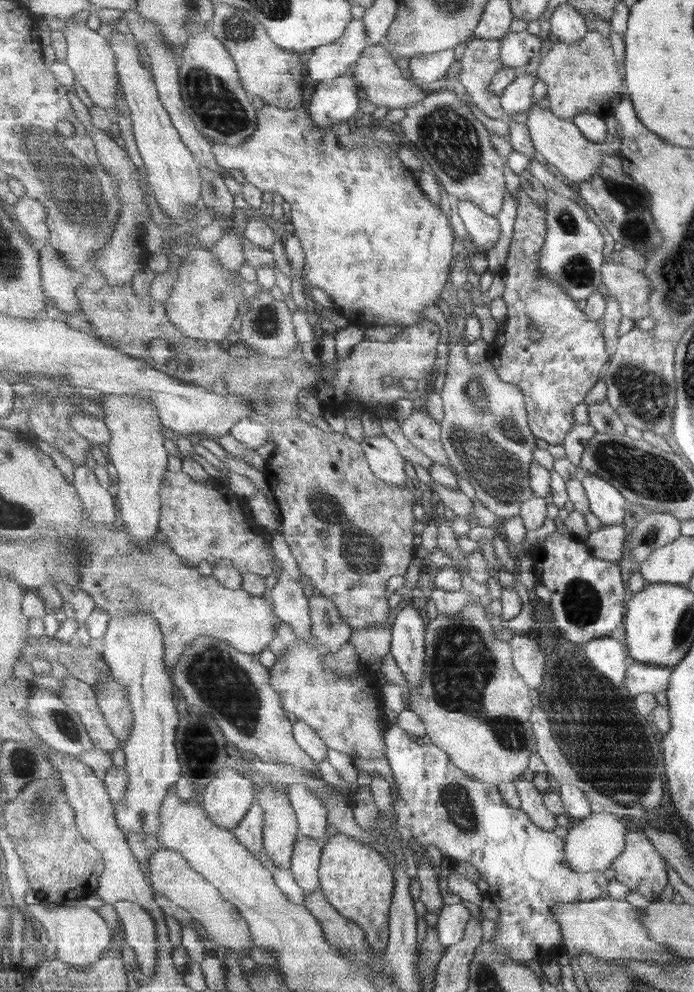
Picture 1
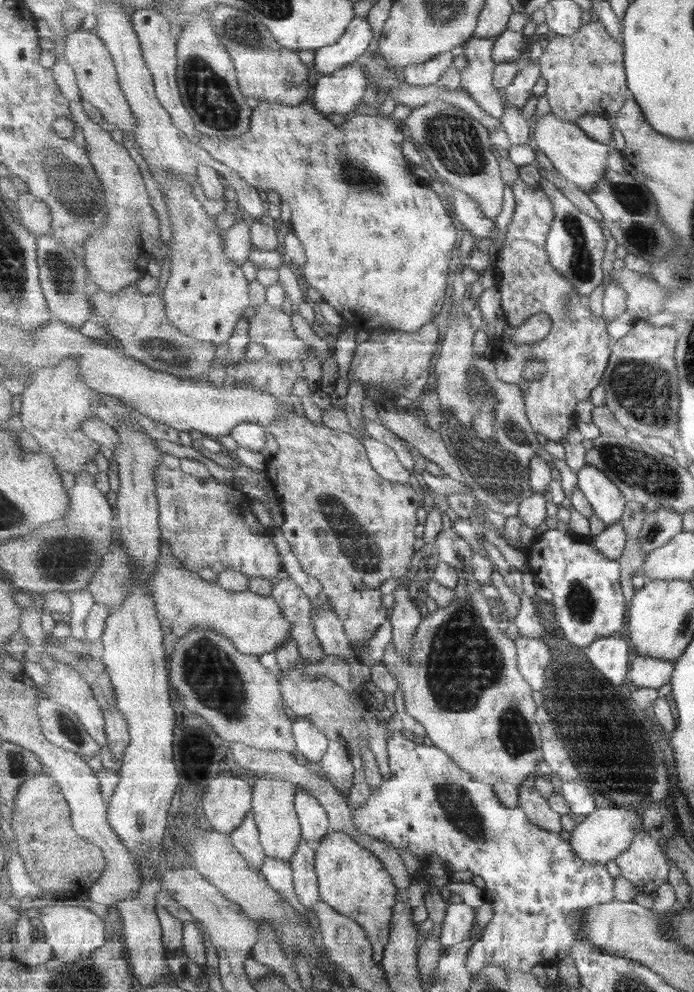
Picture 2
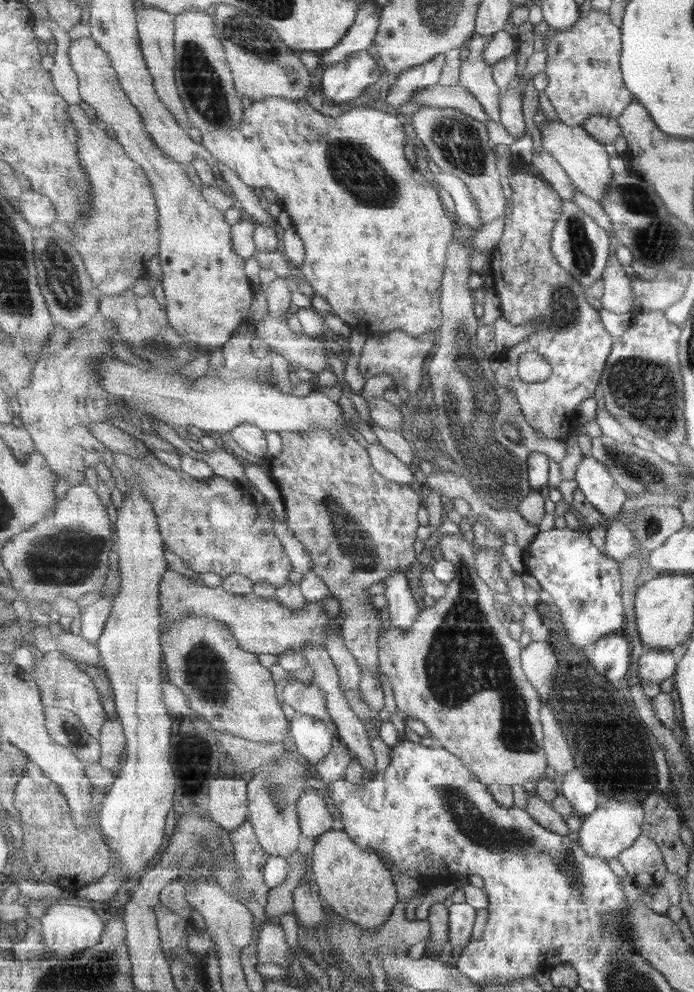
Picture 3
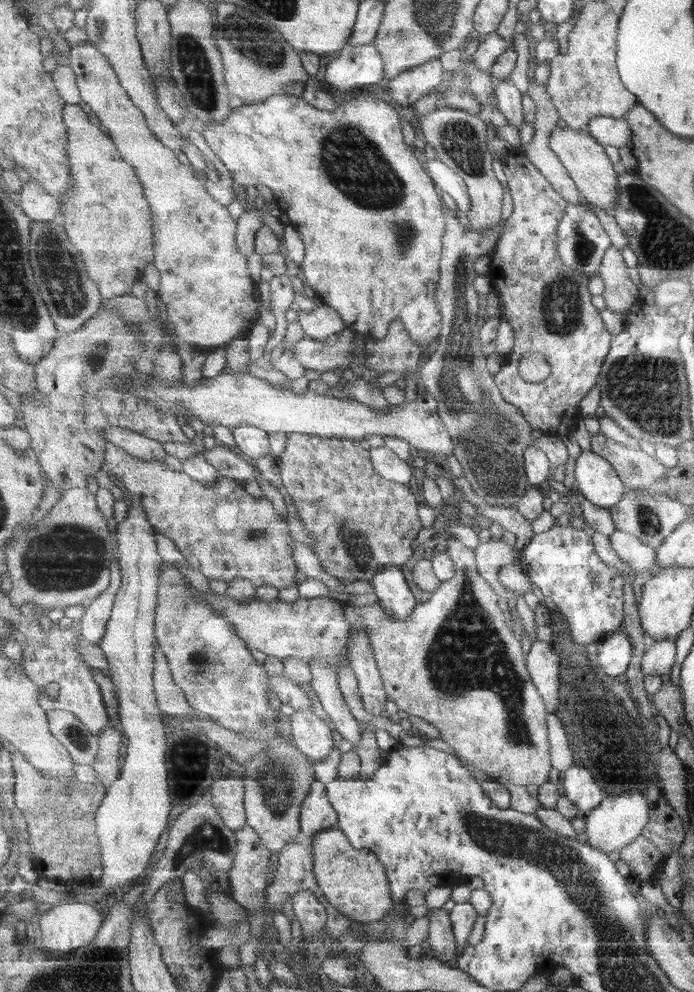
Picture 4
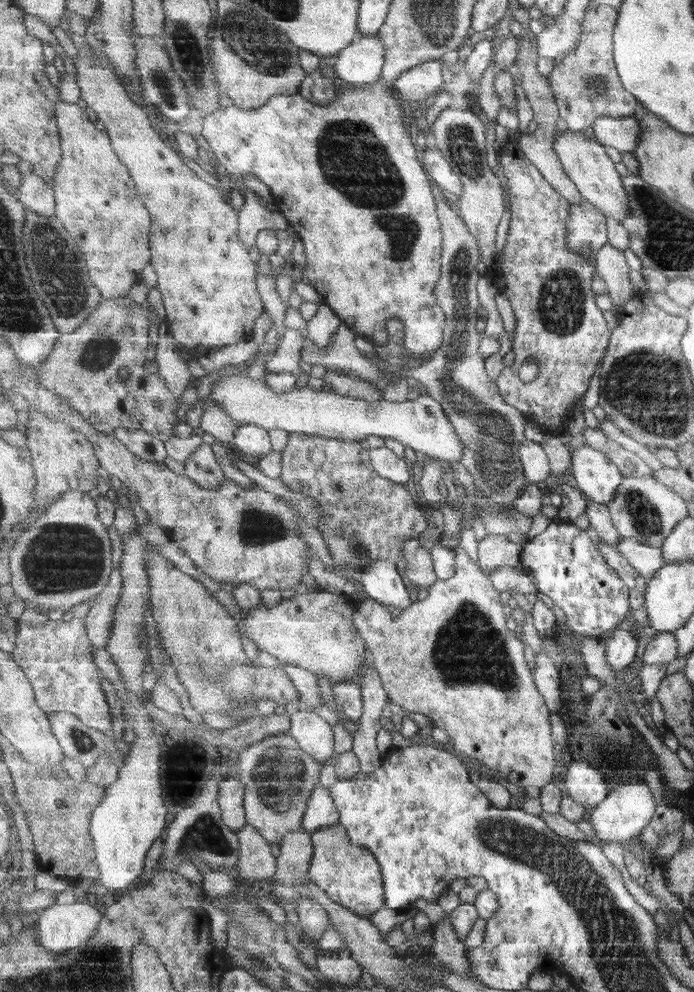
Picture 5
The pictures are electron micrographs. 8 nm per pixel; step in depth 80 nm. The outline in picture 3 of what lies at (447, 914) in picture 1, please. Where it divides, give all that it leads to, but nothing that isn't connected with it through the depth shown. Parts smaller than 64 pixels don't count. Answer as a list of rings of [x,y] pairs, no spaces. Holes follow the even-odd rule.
[[[466,900],[463,903],[453,903],[448,909],[450,910],[448,942],[458,951],[472,941],[478,909]]]

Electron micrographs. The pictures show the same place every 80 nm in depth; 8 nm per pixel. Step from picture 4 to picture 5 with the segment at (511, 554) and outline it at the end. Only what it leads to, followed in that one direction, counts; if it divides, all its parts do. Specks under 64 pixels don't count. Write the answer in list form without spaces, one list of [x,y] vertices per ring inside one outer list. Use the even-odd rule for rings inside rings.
[[[487,533],[478,543],[478,565],[486,574],[502,566],[521,566],[523,548],[505,534]]]

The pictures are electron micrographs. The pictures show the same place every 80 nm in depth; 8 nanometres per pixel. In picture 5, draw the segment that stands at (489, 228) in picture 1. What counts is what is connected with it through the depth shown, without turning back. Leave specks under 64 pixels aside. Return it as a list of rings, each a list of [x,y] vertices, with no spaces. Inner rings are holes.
[[[435,144],[433,148],[424,149],[423,166],[426,172],[441,188],[447,192],[452,192],[458,198],[463,194],[464,182],[453,170],[449,161],[442,155],[442,152]]]

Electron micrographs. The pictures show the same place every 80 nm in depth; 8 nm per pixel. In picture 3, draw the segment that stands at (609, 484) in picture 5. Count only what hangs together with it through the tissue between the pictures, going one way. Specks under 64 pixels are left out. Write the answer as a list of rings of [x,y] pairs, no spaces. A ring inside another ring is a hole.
[[[585,456],[579,464],[575,480],[577,488],[585,493],[587,500],[601,514],[616,520],[629,496],[602,462],[593,456]]]

